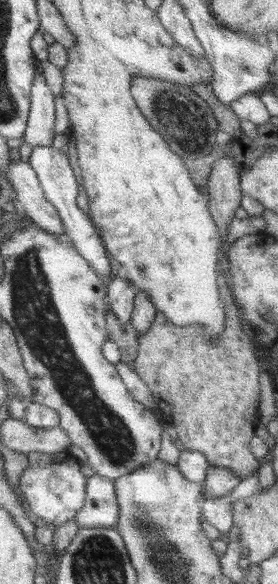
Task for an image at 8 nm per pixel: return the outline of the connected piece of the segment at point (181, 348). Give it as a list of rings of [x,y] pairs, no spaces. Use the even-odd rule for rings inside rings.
[[[224,280],[219,281],[219,286],[222,292],[221,301],[225,303],[227,322],[225,330],[219,334],[217,346],[205,340],[206,336],[199,326],[174,326],[161,312],[156,312],[154,324],[140,336],[139,357],[134,366],[160,403],[158,409],[161,415],[177,429],[178,439],[183,446],[187,450],[204,454],[211,467],[228,468],[241,479],[260,468],[260,460],[253,456],[250,442],[256,433],[262,432],[259,422],[261,372],[254,356],[254,346],[241,330],[240,311],[235,307]]]

